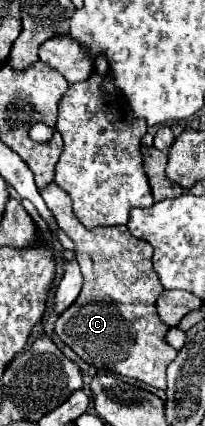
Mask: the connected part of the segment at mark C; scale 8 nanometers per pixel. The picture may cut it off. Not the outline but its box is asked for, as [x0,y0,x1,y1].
[39,183,177,389]

